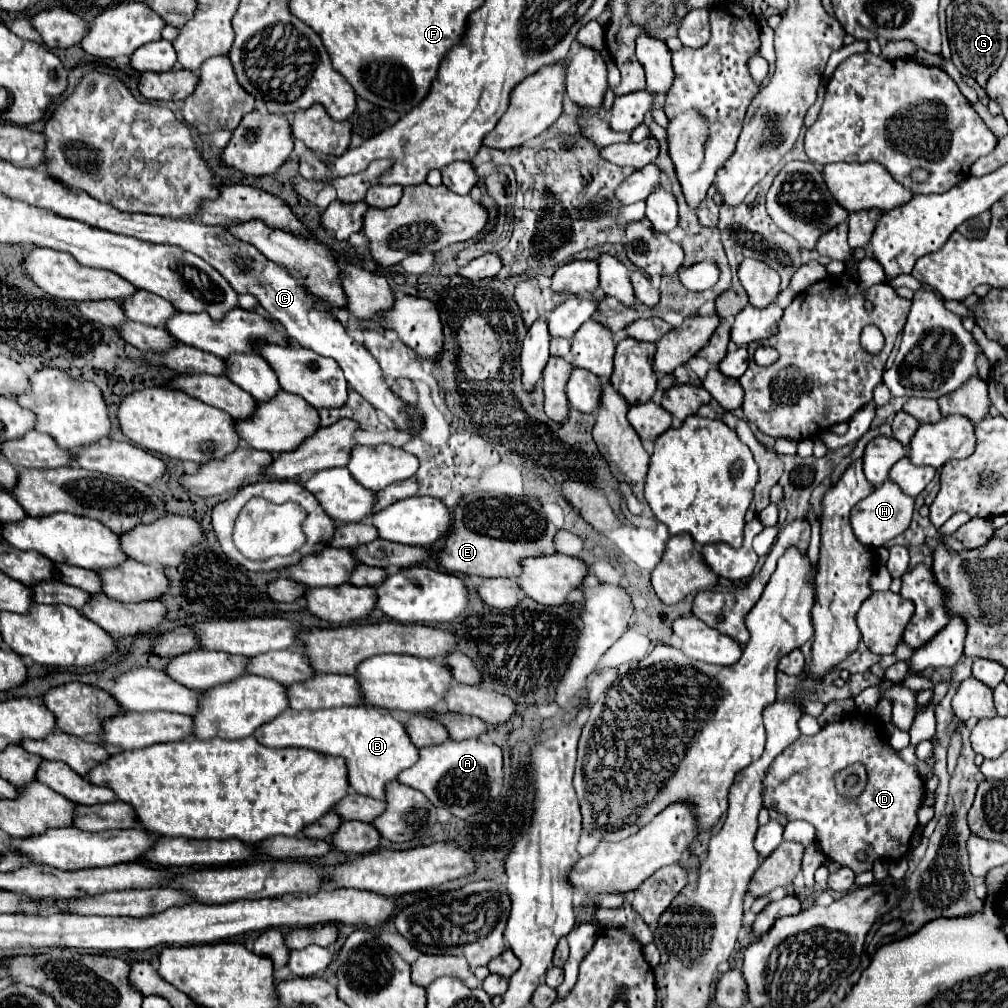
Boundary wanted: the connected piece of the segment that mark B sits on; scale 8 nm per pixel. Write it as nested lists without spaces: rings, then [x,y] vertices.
[[[342,706],[328,710],[294,712],[288,708],[282,716],[262,724],[254,738],[268,748],[310,748],[330,756],[342,756],[348,768],[350,788],[362,796],[384,800],[384,786],[390,780],[410,768],[418,760],[418,748],[410,742],[410,736],[402,722],[398,722],[390,712],[364,708],[364,706]]]

